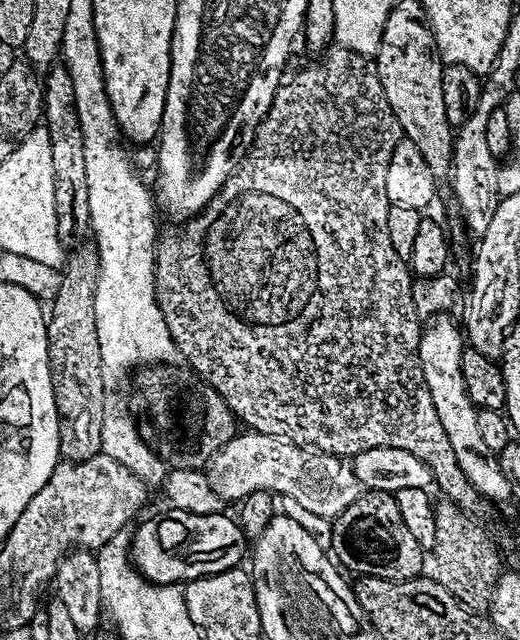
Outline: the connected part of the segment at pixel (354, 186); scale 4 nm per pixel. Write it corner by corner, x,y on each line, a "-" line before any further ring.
331,47
326,50
318,58
316,65
311,65
308,69
303,69
291,82
280,84
279,89
275,92
273,103
269,107
269,111
263,116
263,122
257,126
253,136
250,138
251,150
247,153
247,158
238,162
237,168
231,174
231,178
222,185
219,193
208,205
201,210
190,221
186,222
176,233
167,233
158,238
155,247
155,298
161,307
161,315
165,319
165,323
169,327
169,335
173,339
173,343
179,349
179,356
184,362
202,380
208,385
213,386
218,393
223,396
223,402
230,407
232,413
240,422
243,421
248,430
256,433
264,433
265,435
286,438
288,441
297,445
310,447
320,453
328,453
342,459
351,459
357,453
368,451
369,448
391,447
400,448
403,451
409,451
415,455
421,463
431,469
434,477
434,484
438,487
442,496
452,504
459,506
460,510
471,511
475,504
481,501
479,493
469,483
469,479
465,479
465,471
461,471
461,467
457,463
457,459
453,455
453,447
449,447
449,435
445,435
445,427
441,427
441,419
437,419
437,407
433,407
433,399
429,395
427,385
423,381
423,372
419,366
419,334
421,332
421,318
415,311
413,303
413,295
411,294
411,283
413,274
409,268
408,262
404,258
397,255
397,251
393,251
393,243
389,243
389,211
392,203
387,198
385,191
385,174
389,171
389,159
393,159
393,147
397,147
397,143
401,139
401,130
397,123
397,115
393,115
393,107
389,107
389,99
385,99
385,91
381,87
381,79
378,72
373,68
372,62
366,57
357,55
353,51
342,47

